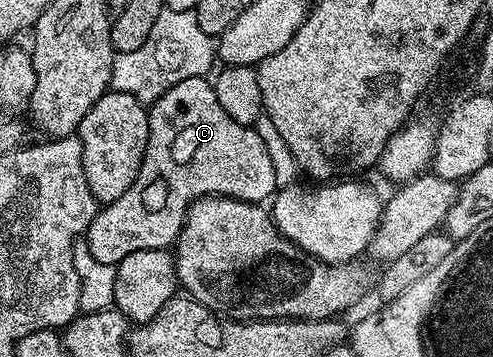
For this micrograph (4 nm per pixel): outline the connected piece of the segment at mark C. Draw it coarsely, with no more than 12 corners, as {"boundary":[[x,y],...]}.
{"boundary":[[207,77],[147,111],[134,184],[97,209],[98,264],[168,250],[200,198],[278,189],[259,129]]}

